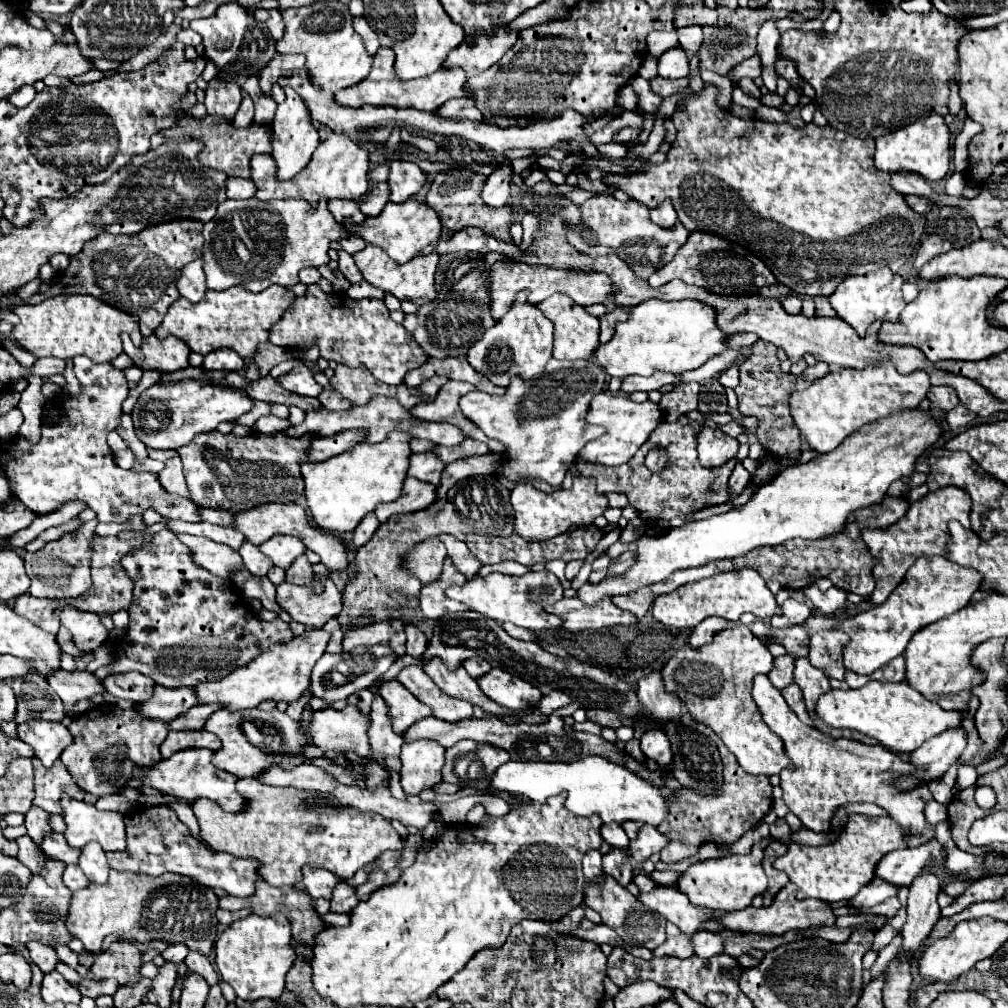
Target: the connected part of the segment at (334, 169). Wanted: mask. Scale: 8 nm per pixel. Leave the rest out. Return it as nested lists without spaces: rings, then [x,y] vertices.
[[[331,134],[325,142],[315,150],[309,166],[291,180],[281,182],[285,186],[287,198],[298,198],[317,206],[319,198],[347,198],[361,200],[367,192],[367,154],[361,152],[345,134]]]

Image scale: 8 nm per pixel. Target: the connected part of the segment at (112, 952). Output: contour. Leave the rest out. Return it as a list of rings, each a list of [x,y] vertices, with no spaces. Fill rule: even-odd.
[[[113,942],[107,950],[103,950],[97,956],[89,970],[95,980],[115,978],[119,984],[131,984],[143,978],[141,966],[143,966],[141,952],[133,944]]]

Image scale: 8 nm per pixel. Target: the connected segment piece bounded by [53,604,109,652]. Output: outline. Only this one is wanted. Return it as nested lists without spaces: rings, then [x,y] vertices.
[[[69,604],[55,610],[53,614],[57,614],[59,622],[71,632],[73,644],[81,652],[89,652],[89,650],[99,648],[109,636],[107,628],[99,622],[97,614],[83,612],[79,608],[75,608],[75,606],[69,606]]]

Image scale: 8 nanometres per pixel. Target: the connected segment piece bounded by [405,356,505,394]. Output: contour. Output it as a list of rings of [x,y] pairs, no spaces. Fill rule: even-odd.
[[[465,356],[445,358],[445,360],[429,358],[423,366],[419,366],[417,370],[411,370],[405,376],[405,384],[407,386],[419,386],[423,380],[433,376],[447,376],[453,380],[463,380],[463,382],[473,384],[475,388],[481,388],[481,390],[485,388],[485,392],[489,392],[489,394],[503,394],[505,392],[505,388],[493,386],[485,376],[477,374]]]

